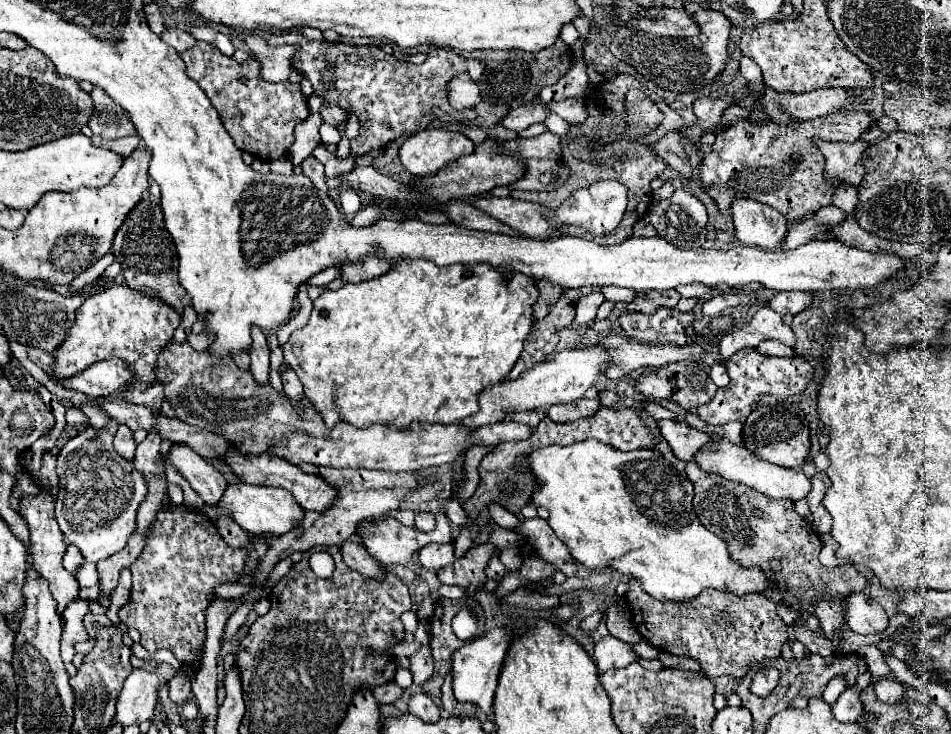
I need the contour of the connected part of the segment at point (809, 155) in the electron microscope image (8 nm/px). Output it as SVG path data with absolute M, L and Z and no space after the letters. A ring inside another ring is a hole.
M836 112L836 114L828 114L822 118L814 118L814 120L806 120L806 122L790 122L790 126L780 126L776 122L758 126L754 120L746 118L746 120L738 120L734 126L730 126L728 130L724 130L722 134L718 134L716 142L714 142L714 150L710 154L706 154L702 158L702 168L700 168L700 178L704 184L704 190L714 198L714 202L718 204L720 212L724 216L730 216L730 204L734 198L752 198L756 202L768 204L772 208L776 208L780 214L784 214L790 222L800 220L804 216L812 216L816 210L820 210L822 206L830 206L832 204L832 194L836 190L834 184L824 180L824 156L822 152L818 152L818 148L812 144L812 138L824 138L830 142L854 142L860 138L862 132L866 132L872 124L872 116L868 112Z

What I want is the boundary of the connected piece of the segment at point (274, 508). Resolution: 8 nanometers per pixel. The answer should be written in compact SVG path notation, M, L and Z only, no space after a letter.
M228 484L220 504L218 506L204 506L202 510L210 520L216 520L224 512L230 512L234 522L240 528L248 530L250 534L270 532L274 536L288 534L304 518L304 508L300 508L300 504L296 504L296 500L284 488L268 488L268 486L252 486L252 484Z

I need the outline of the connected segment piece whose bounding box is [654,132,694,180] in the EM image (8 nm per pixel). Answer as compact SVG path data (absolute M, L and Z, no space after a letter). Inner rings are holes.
M668 132L662 140L658 140L654 144L654 150L682 178L688 178L688 180L694 178L694 168L688 162L688 154L686 154L686 150L684 150L684 146L680 142L680 134Z

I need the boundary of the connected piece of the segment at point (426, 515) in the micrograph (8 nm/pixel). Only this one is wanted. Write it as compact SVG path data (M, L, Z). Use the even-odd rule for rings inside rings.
M418 512L416 514L416 530L432 532L434 530L434 514L432 512Z

